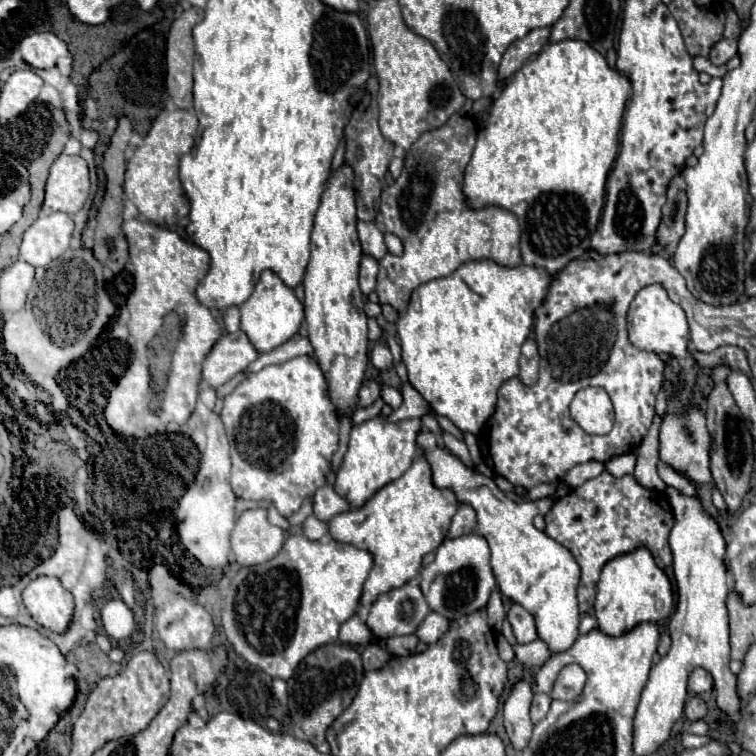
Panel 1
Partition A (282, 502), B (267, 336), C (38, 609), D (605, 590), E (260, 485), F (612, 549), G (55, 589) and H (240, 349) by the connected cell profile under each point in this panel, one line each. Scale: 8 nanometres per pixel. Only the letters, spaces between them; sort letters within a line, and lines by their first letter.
A E
B
C G
D
F
H

